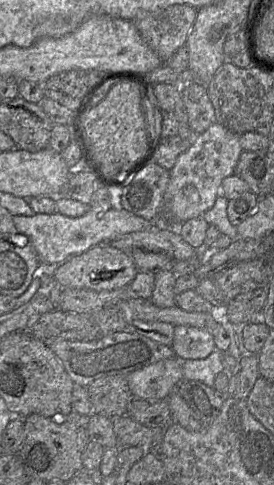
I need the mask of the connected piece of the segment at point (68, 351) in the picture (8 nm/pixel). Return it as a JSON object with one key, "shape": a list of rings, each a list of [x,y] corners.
{"shape":[[[114,332],[92,341],[58,340],[49,347],[62,362],[75,385],[87,387],[98,378],[127,375],[164,359],[176,357],[171,346],[163,345],[136,332]]]}

